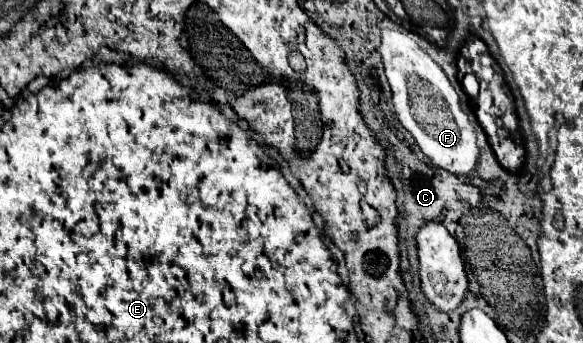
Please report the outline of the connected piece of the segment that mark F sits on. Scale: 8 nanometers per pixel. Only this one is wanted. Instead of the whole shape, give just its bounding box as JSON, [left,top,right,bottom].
[382,30,478,174]

